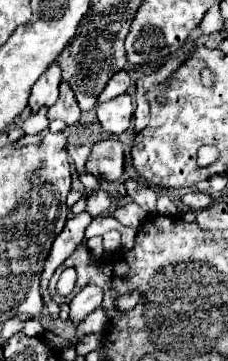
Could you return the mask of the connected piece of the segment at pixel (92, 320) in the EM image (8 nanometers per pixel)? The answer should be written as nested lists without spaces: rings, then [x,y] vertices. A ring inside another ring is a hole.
[[[103,309],[93,311],[93,313],[77,327],[77,331],[75,331],[75,341],[83,339],[85,335],[91,335],[91,333],[101,333],[101,331],[105,329],[105,325],[107,325],[107,317],[105,317]]]

